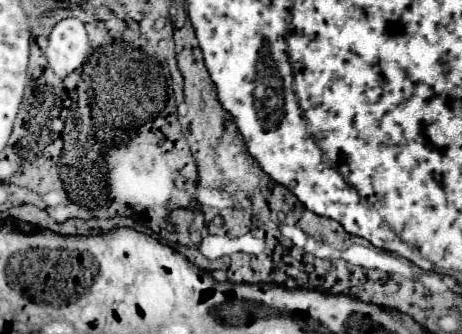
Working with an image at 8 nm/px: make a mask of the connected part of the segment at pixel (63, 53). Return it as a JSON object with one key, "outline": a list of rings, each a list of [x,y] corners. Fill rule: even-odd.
{"outline":[[[67,17],[53,27],[47,45],[47,61],[57,77],[67,77],[73,73],[87,57],[87,51],[89,41],[83,21]]]}

